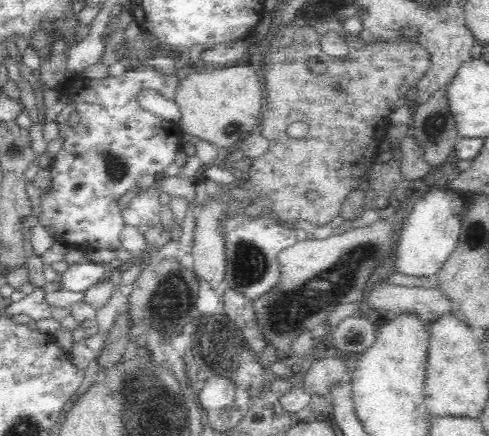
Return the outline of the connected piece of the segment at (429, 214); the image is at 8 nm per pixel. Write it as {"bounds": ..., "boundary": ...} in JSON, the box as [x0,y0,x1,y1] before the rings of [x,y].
{"bounds":[394,183,469,278],"boundary":[[[449,183],[445,184],[445,188],[428,189],[422,196],[418,195],[402,223],[401,238],[397,244],[398,258],[394,260],[397,272],[413,277],[435,278],[446,260],[454,254],[464,224],[463,216],[469,211],[466,209],[468,204],[468,193],[449,188]]]}

